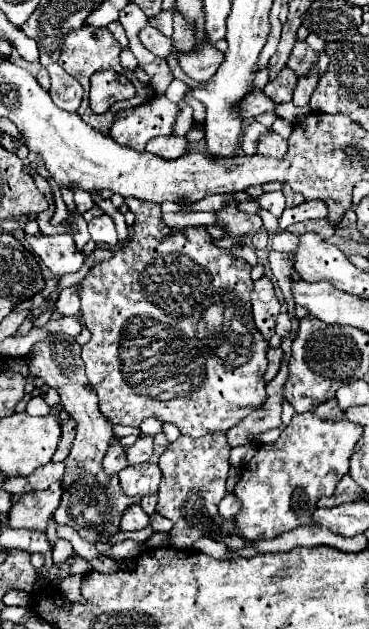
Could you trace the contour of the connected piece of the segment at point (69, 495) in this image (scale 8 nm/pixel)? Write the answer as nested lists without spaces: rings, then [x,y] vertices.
[[[49,335],[31,349],[29,373],[35,373],[37,377],[45,379],[45,383],[59,393],[63,411],[67,411],[69,417],[77,423],[77,433],[71,445],[71,453],[63,461],[65,475],[61,479],[63,485],[61,503],[53,517],[57,523],[77,529],[85,541],[109,543],[113,535],[119,533],[125,509],[139,503],[141,497],[127,497],[119,485],[119,477],[117,475],[109,477],[107,473],[103,473],[101,461],[107,453],[109,439],[113,437],[113,423],[99,411],[97,393],[93,393],[85,377],[85,367],[81,361],[81,345],[73,337]]]

